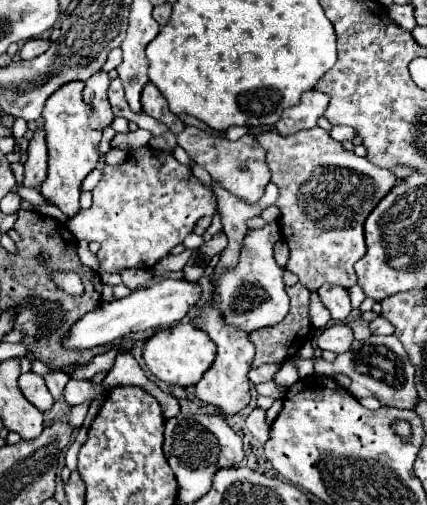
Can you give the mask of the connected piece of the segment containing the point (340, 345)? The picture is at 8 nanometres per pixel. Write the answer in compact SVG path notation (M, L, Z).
M334 322L326 330L322 330L322 334L318 336L318 346L320 346L320 350L330 350L334 354L342 354L350 348L352 340L354 340L352 328L342 322Z

